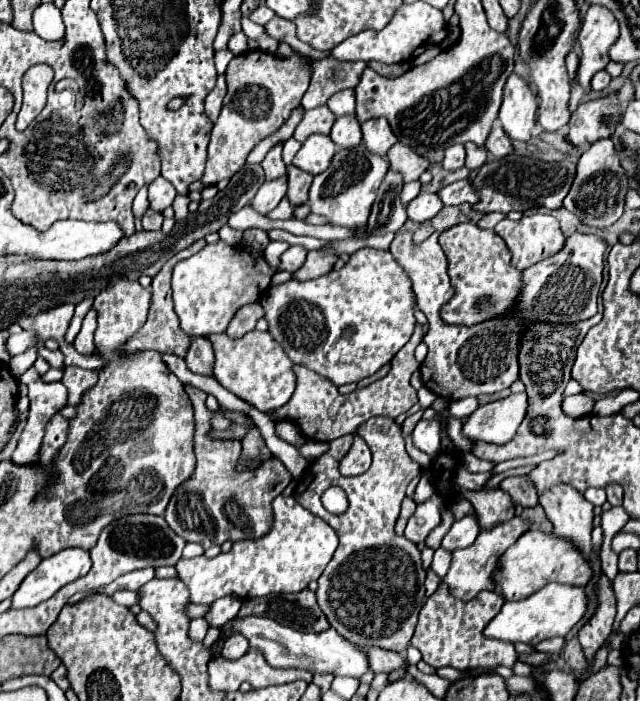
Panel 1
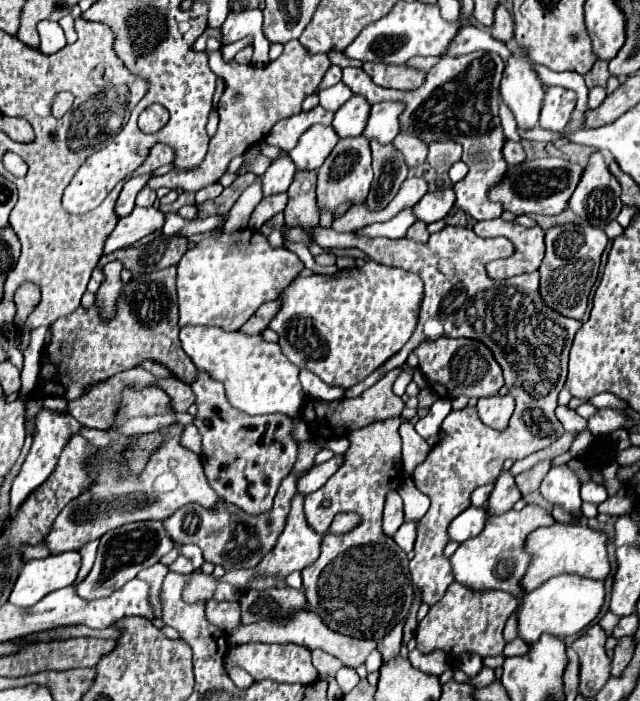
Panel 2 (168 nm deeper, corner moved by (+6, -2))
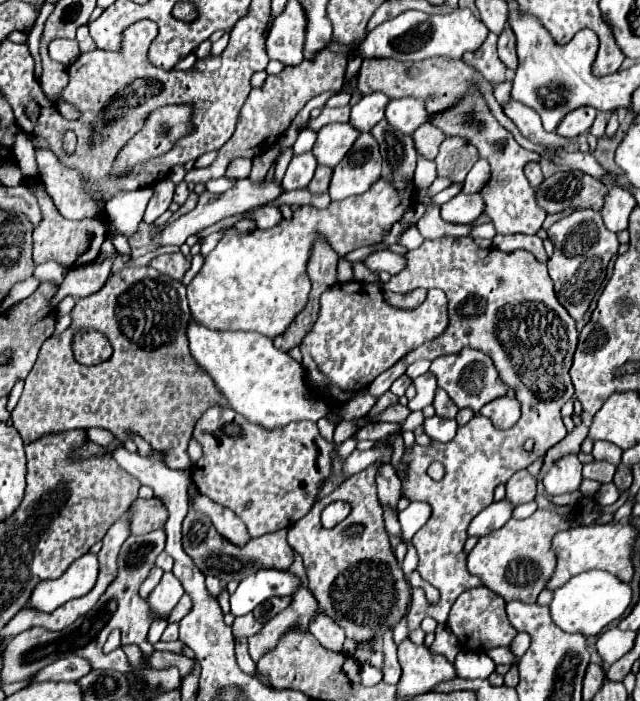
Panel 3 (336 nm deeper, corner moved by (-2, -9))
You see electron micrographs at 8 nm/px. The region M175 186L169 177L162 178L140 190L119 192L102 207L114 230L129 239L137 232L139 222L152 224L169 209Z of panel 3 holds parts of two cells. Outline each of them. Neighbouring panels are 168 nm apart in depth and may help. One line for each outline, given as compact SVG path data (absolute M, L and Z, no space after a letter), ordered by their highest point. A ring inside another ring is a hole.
M169 177L162 178L154 184L154 193L143 217L145 223L154 223L163 212L169 209L175 194L175 186L176 184Z
M154 185L132 192L119 192L102 206L108 221L118 234L129 239L143 221L145 210L154 193Z

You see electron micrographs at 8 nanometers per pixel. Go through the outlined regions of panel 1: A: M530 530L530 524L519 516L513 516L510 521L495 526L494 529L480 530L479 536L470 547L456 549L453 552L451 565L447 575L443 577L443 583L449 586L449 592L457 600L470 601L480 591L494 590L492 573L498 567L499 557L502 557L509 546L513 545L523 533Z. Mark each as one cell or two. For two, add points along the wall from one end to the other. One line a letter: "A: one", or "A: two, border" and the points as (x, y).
A: one

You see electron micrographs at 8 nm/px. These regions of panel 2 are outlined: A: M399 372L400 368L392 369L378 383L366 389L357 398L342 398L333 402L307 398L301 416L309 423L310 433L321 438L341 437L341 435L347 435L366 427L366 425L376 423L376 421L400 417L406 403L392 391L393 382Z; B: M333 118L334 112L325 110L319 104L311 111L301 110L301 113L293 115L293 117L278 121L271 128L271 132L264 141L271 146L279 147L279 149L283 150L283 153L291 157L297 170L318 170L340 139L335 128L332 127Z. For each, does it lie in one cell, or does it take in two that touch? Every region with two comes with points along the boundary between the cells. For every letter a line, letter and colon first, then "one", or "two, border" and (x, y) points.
A: one
B: two, border (331, 126), (322, 123), (313, 124), (286, 153)

